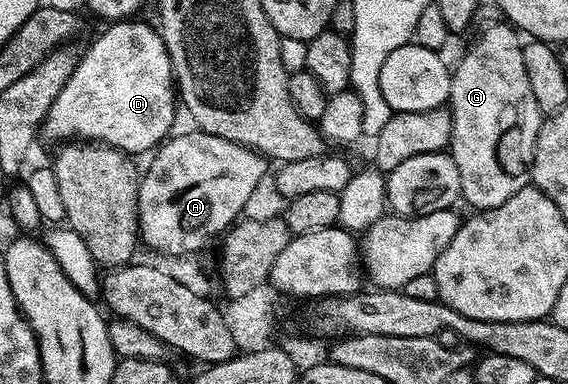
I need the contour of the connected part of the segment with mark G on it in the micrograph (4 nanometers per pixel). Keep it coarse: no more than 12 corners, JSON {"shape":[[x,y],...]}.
{"shape":[[497,20],[448,83],[461,201],[531,185],[542,109]]}

